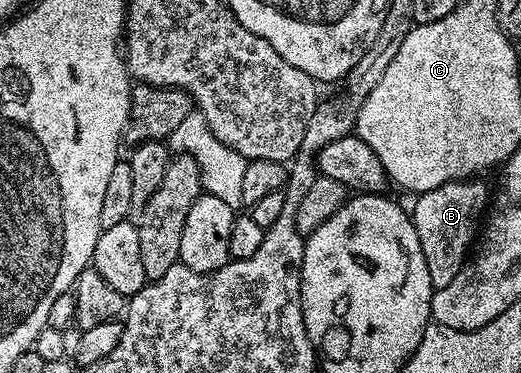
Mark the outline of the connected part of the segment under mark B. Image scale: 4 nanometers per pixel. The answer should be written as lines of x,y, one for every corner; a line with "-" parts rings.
479,179
450,181
414,198
413,220
417,239
421,239
423,267
429,271
432,290
453,283
453,278
462,271
468,260
471,240
474,237
476,240
481,222
489,209
489,189
487,193
481,182

